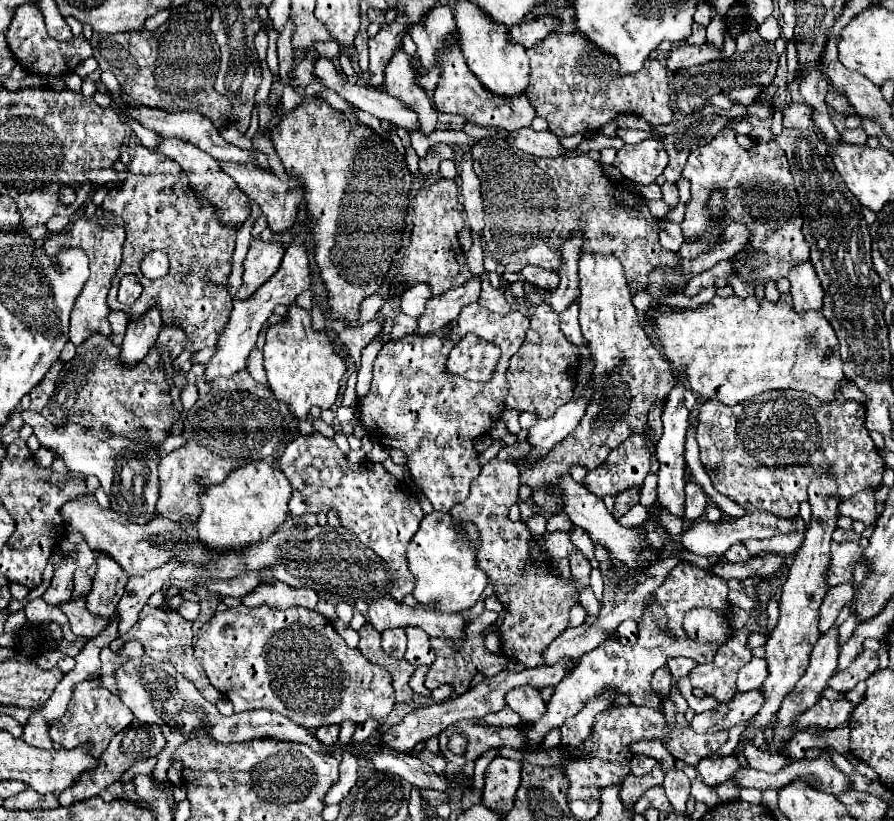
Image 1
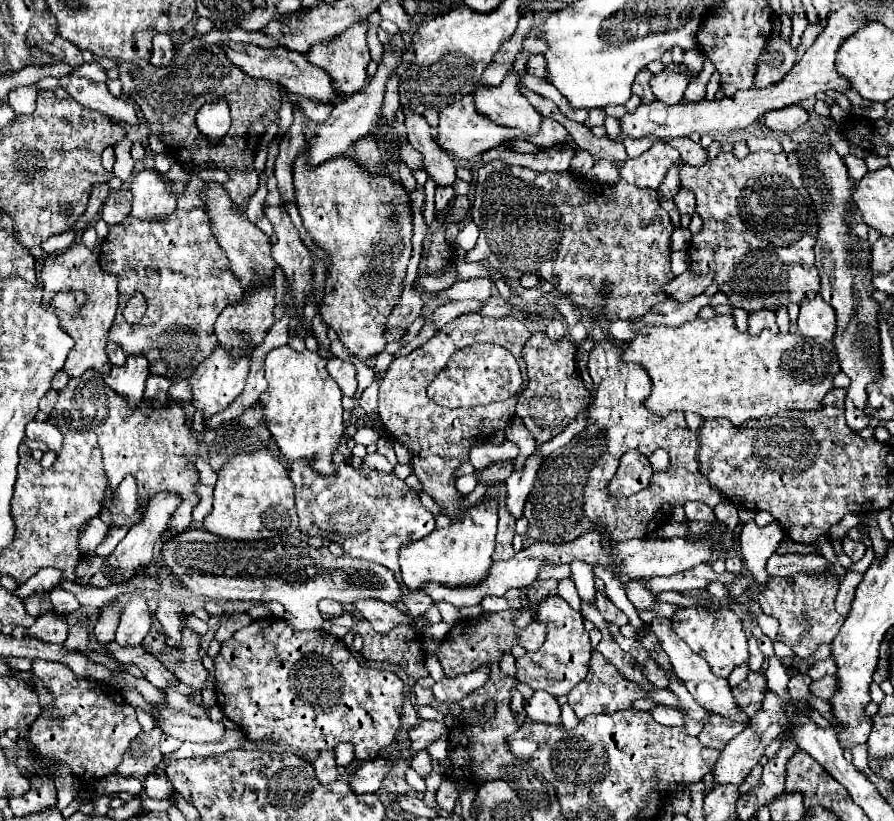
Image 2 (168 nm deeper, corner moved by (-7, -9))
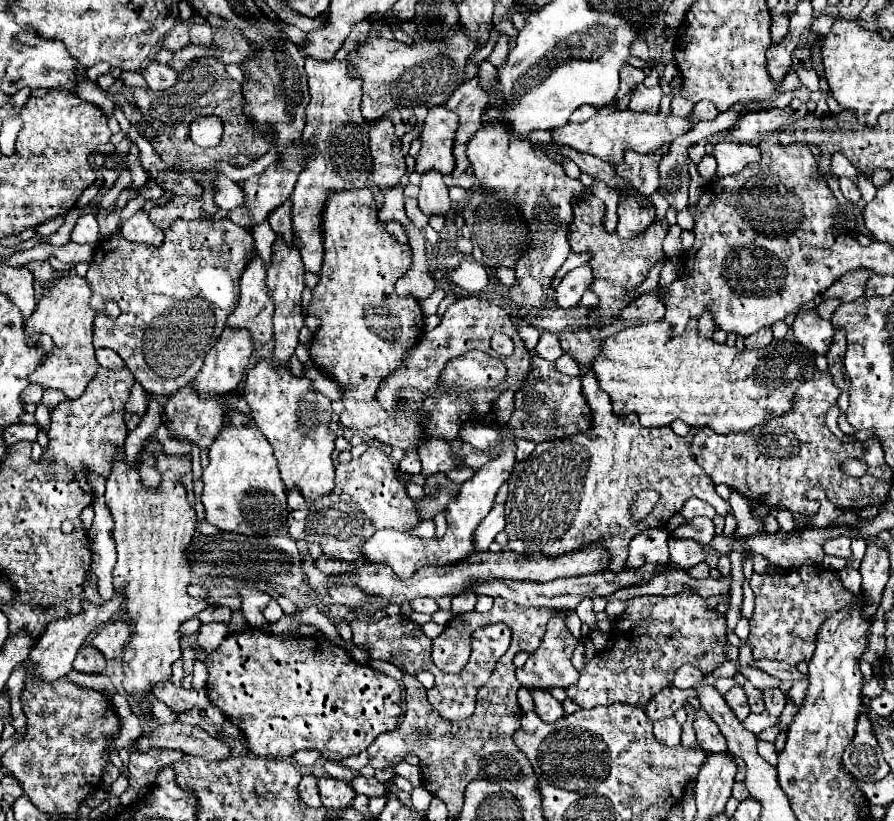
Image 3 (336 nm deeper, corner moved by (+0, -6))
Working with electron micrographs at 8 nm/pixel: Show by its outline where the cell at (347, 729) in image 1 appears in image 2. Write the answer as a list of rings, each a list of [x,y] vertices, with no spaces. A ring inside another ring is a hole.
[[[353,744],[335,746],[335,760],[337,760],[337,766],[351,764],[353,762]]]

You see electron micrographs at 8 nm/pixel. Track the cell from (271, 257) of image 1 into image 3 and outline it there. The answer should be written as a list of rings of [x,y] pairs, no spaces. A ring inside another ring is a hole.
[[[226,327],[222,331],[222,337],[216,341],[214,349],[210,349],[208,357],[204,359],[204,367],[196,375],[194,387],[200,391],[202,397],[216,397],[216,395],[222,395],[222,393],[230,393],[240,383],[242,373],[248,367],[252,351],[254,351],[254,343],[250,341],[250,331],[248,329]]]

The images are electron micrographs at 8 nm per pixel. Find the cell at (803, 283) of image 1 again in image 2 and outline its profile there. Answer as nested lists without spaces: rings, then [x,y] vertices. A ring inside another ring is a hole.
[[[821,294],[813,300],[801,302],[801,312],[797,318],[799,332],[805,338],[825,338],[831,340],[835,334],[835,312],[833,306],[827,304]]]

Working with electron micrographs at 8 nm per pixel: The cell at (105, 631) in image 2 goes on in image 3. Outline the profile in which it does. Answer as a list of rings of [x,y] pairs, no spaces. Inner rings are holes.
[[[90,643],[82,645],[82,649],[78,651],[78,655],[74,659],[74,669],[80,673],[102,673],[104,665],[106,665],[106,659]]]

